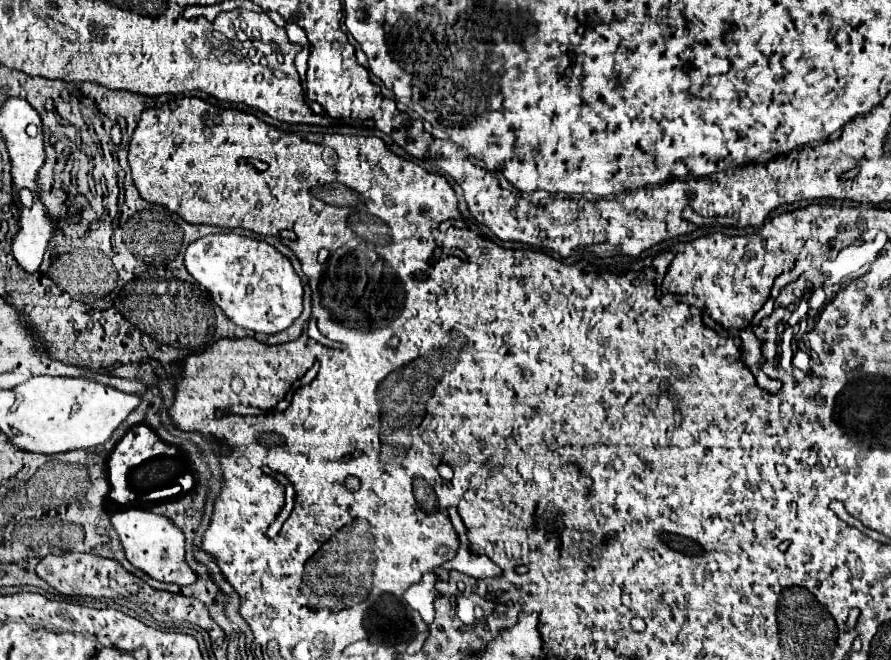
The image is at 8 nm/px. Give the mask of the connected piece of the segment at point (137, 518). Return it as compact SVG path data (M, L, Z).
M125 508L111 514L111 524L119 534L127 560L135 568L141 568L151 578L161 582L175 582L181 586L197 582L197 572L185 562L185 534L171 518L163 514L153 514L143 508Z

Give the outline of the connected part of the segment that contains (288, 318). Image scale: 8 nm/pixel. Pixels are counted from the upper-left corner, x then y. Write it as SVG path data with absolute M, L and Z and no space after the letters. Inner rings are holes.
M209 234L189 244L185 268L211 294L215 304L235 324L261 332L277 334L289 328L303 310L301 278L287 256L267 242L257 242L239 234Z

